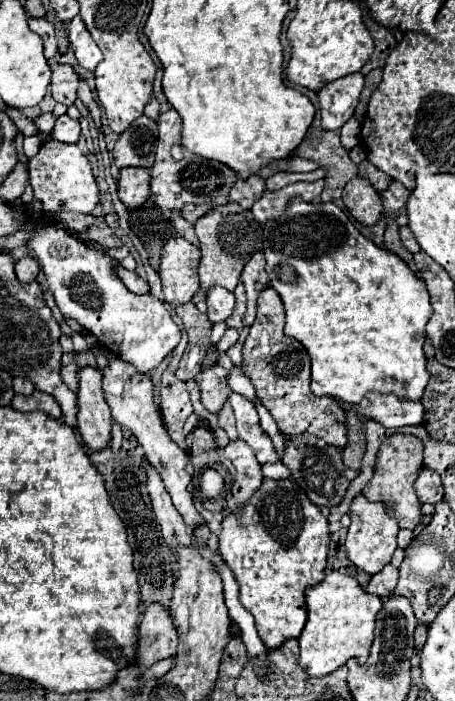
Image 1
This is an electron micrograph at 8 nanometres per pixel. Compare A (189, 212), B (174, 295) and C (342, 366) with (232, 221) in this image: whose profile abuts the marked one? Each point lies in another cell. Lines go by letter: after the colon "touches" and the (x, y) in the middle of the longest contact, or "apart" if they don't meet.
A: touches (203, 214)
B: touches (198, 265)
C: touches (261, 238)

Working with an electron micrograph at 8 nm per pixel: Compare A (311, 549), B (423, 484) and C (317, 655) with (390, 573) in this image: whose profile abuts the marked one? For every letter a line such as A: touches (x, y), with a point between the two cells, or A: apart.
A: apart
B: apart
C: touches (372, 593)

